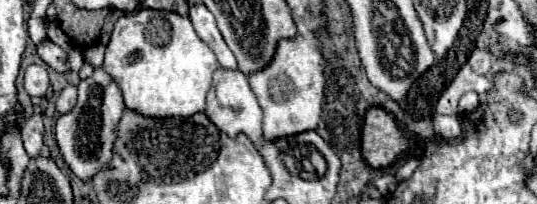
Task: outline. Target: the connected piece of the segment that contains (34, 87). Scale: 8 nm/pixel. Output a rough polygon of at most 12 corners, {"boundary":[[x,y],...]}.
{"boundary":[[27,66],[25,90],[45,96],[49,76],[43,66]]}

